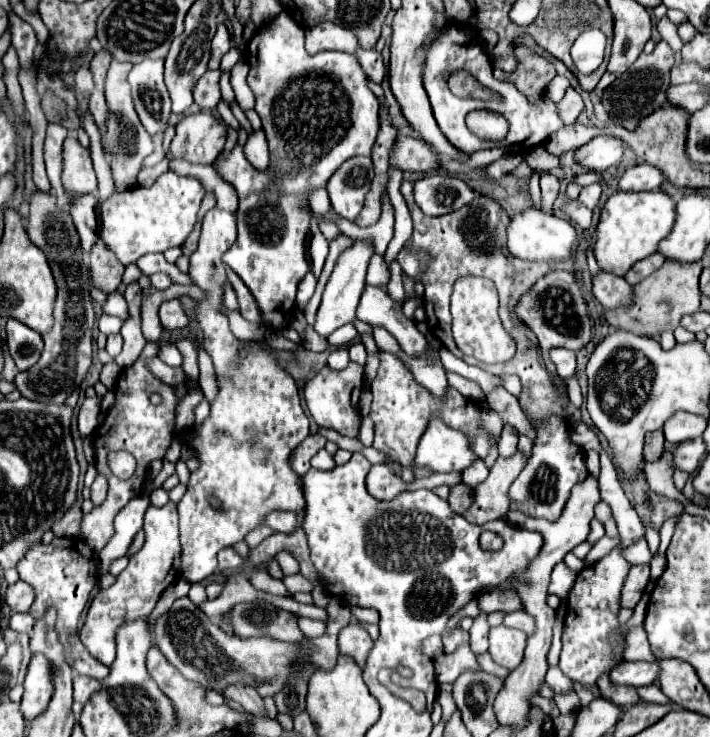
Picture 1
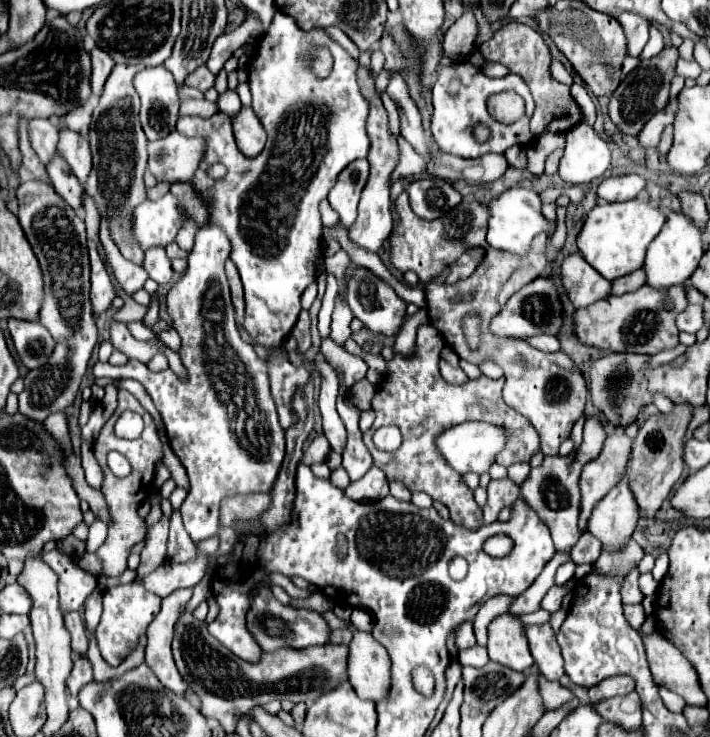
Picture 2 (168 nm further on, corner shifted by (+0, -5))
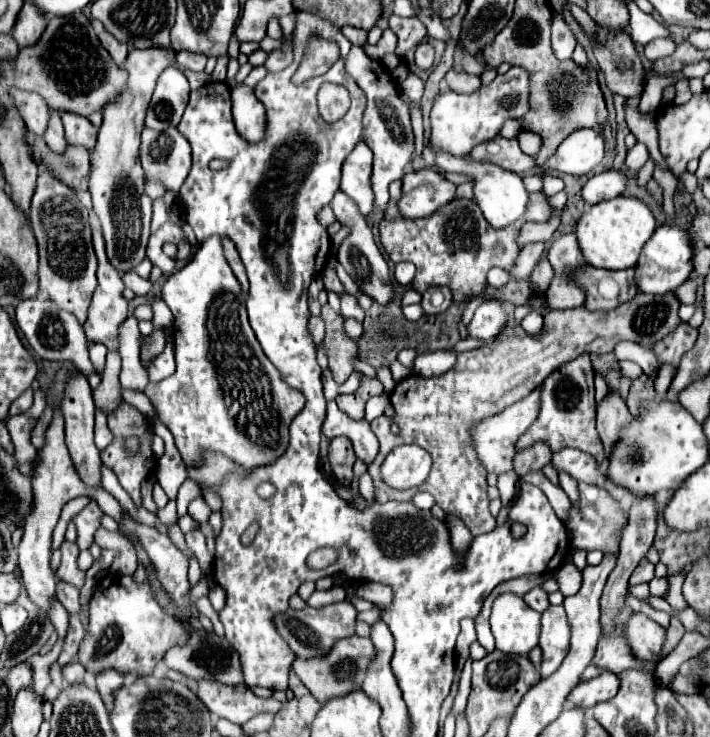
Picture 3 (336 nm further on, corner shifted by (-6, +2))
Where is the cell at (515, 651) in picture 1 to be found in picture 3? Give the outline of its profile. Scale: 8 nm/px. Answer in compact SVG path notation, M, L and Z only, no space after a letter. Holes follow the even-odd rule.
M504 594L494 600L490 624L496 650L504 654L528 656L530 650L538 646L540 612L526 606L516 594Z

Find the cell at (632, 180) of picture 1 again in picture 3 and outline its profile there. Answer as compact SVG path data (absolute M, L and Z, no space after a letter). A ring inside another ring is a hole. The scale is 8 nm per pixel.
M606 170L592 176L582 188L582 198L586 204L598 204L602 200L610 200L620 196L628 186L628 176L622 170Z

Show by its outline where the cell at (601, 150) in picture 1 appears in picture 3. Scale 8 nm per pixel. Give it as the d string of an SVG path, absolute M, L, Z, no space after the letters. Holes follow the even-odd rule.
M580 128L572 132L548 160L548 170L572 176L590 174L606 156L606 142L596 128Z

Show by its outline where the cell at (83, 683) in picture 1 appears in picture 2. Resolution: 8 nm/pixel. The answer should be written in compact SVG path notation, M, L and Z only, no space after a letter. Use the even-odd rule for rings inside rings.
M74 653L74 667L70 671L70 677L66 679L66 687L70 689L70 693L76 697L80 687L92 681L92 665L88 661L86 655L76 655Z

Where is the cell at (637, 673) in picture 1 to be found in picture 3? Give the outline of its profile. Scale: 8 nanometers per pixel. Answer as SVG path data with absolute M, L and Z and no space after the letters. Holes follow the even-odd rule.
M602 672L600 676L592 678L588 682L576 684L576 688L570 692L568 700L572 700L572 704L580 706L580 708L592 708L598 702L614 698L618 688L620 688L620 678L616 674Z

